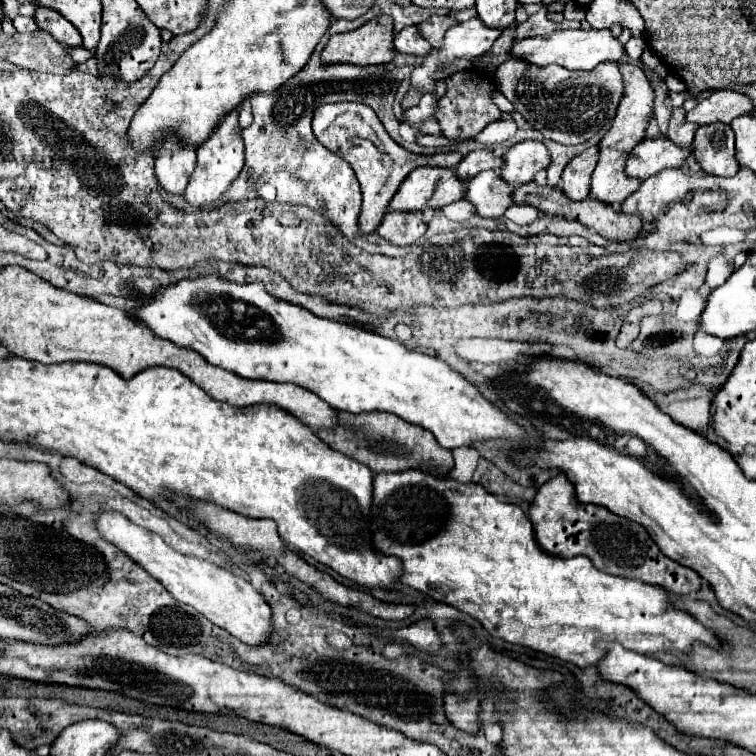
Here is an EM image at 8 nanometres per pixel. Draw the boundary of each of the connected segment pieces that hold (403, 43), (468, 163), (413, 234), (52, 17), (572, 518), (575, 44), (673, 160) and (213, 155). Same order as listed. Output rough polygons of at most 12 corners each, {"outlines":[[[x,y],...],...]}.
{"outlines":[[[416,26],[394,36],[396,52],[424,56],[432,46]],[[474,150],[460,160],[456,176],[472,180],[482,170],[500,170],[502,158]],[[388,212],[376,230],[394,246],[426,232],[422,212]],[[38,6],[40,30],[64,46],[80,46],[82,36],[52,8]],[[564,474],[530,502],[540,548],[606,574],[696,592],[644,526],[580,504]],[[604,30],[524,38],[512,56],[536,66],[592,70],[618,62],[624,44]],[[666,136],[642,140],[626,160],[640,182],[690,156]],[[234,110],[196,148],[184,192],[194,208],[216,206],[244,166]]]}

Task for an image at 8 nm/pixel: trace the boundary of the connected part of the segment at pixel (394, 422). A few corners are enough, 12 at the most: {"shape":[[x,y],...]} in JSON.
{"shape":[[340,414],[318,432],[332,450],[378,472],[430,462],[446,476],[452,452],[394,414]]}

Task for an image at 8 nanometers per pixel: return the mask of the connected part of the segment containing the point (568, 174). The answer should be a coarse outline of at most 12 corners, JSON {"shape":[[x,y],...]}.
{"shape":[[598,146],[584,150],[562,174],[562,192],[584,200],[598,162]]}

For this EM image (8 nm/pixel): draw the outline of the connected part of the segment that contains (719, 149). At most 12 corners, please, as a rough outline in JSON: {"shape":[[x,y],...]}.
{"shape":[[722,122],[700,126],[692,150],[706,174],[740,170],[734,132]]}

